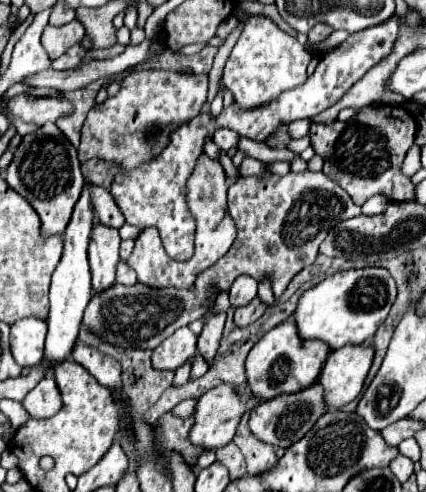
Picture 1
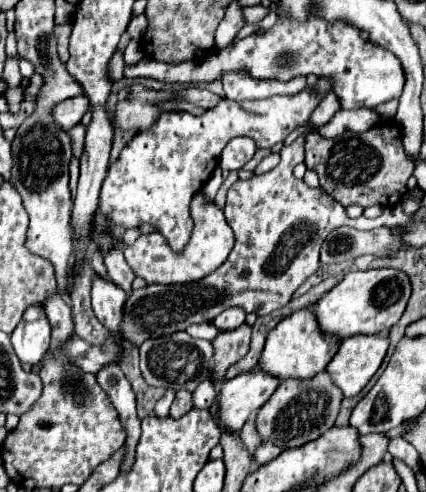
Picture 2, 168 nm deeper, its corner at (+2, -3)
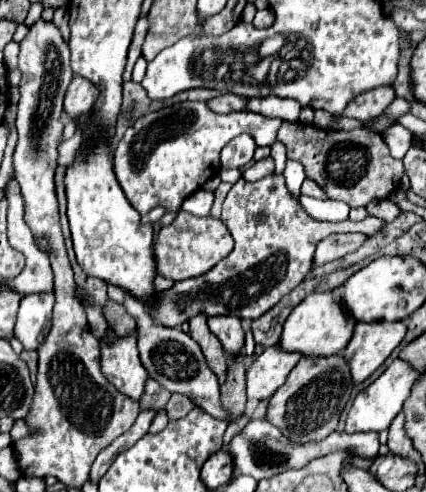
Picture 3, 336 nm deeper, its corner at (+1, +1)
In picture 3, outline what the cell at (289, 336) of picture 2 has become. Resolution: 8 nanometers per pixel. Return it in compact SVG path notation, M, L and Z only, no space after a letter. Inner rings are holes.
M315 292L299 302L287 316L277 346L285 352L299 352L301 356L331 356L343 352L353 336L353 328L355 320L351 320L351 316L345 312L337 292Z

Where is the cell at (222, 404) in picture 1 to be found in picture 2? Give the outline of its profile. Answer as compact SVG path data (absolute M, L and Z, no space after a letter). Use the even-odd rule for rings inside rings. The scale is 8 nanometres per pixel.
M264 370L242 372L226 380L218 390L222 426L230 432L238 432L242 424L268 402L278 384L280 380Z

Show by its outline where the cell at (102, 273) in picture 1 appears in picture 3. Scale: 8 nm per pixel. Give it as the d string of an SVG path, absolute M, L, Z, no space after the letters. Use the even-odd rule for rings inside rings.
M107 328L99 344L101 344L101 372L119 392L131 396L133 400L139 400L139 396L143 394L147 372L139 360L137 338L123 336L123 340L119 340L119 336L115 336L115 330Z

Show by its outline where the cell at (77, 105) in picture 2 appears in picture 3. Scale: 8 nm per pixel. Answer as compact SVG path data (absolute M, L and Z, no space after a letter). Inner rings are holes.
M73 76L65 94L65 112L71 120L79 120L89 112L99 96L99 88L81 76Z

